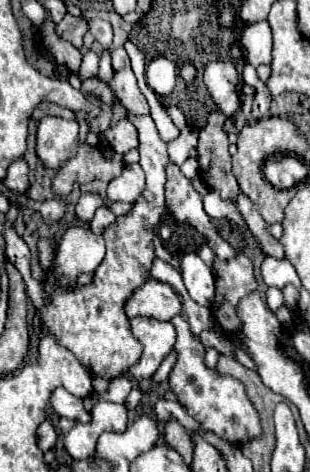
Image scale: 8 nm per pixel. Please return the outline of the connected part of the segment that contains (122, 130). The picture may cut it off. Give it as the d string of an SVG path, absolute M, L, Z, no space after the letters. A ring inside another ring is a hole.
M120 119L114 125L110 125L104 131L108 143L114 147L114 151L118 153L128 153L130 149L138 147L138 133L136 127L128 121L128 119Z

